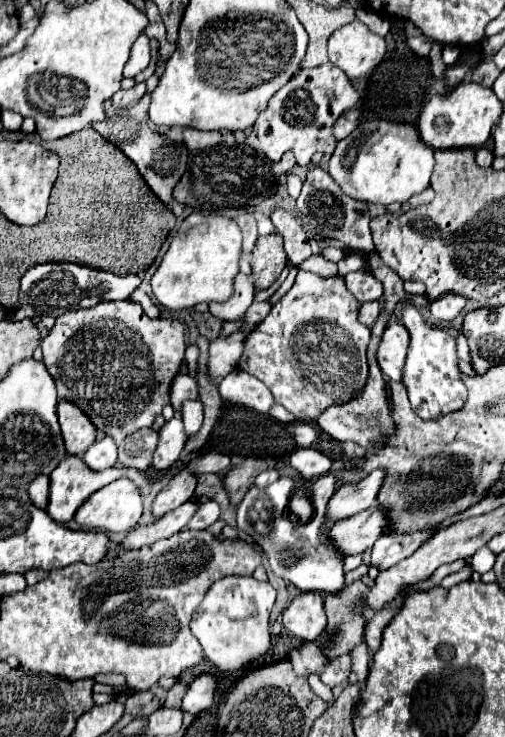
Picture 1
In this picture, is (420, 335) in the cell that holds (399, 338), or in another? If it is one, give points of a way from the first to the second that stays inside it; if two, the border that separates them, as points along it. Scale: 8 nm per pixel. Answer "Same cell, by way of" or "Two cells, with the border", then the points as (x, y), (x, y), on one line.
Two cells, with the border (400, 321), (409, 330), (411, 336), (411, 342), (409, 345), (409, 352), (407, 353), (406, 363), (404, 366), (404, 377), (402, 378), (402, 382)

